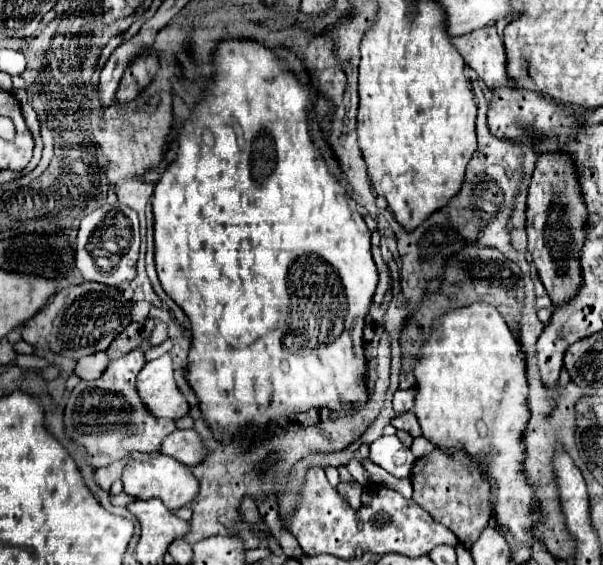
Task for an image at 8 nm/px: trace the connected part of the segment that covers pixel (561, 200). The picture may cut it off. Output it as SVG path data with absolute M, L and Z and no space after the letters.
M565 152L539 154L527 192L527 250L531 254L531 264L537 268L555 306L569 302L581 286L579 252L583 248L585 220L587 208L583 204L571 156Z

